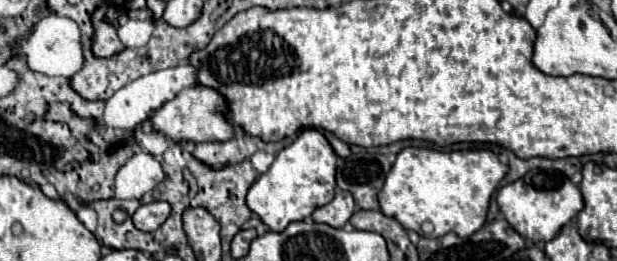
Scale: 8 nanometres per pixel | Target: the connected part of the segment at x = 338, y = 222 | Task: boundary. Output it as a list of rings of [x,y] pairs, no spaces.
[[[338,189],[336,197],[328,205],[324,205],[312,213],[312,219],[316,223],[326,223],[332,227],[344,227],[348,223],[348,219],[352,217],[354,209],[356,209],[354,197],[348,191]]]

